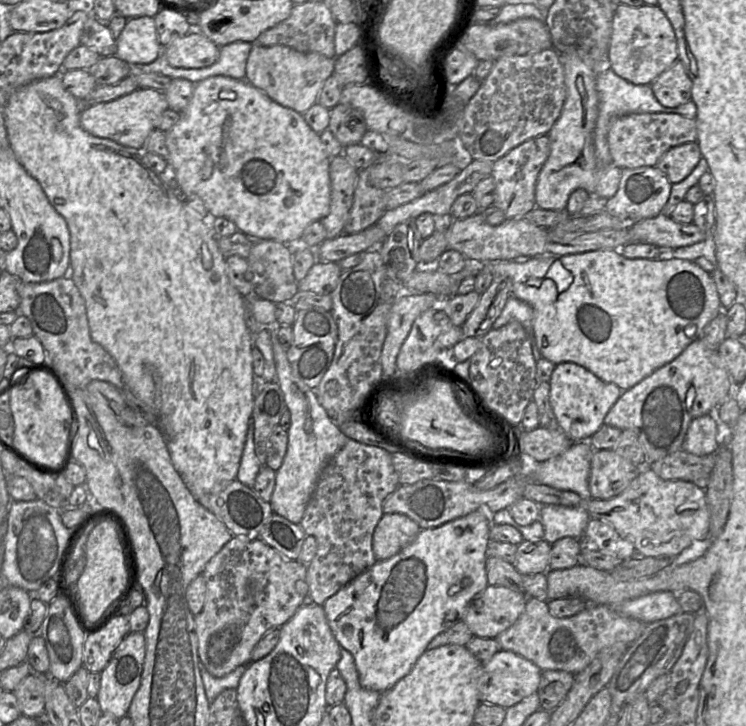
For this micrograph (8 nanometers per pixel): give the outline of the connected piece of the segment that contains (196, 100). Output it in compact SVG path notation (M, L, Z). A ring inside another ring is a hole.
M218 75L193 84L195 86L192 99L180 113L178 122L170 130L165 132L166 146L169 151L169 175L175 178L186 194L198 195L213 216L231 220L235 223L238 230L250 237L254 243L261 240L299 243L308 225L323 219L330 212L331 181L329 167L331 159L321 142L320 135L312 130L301 113L278 104L246 80L237 80L228 76Z

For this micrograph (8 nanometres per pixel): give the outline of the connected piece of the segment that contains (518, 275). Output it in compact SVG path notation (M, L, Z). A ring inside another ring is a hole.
M601 249L564 256L535 256L521 260L492 260L484 263L469 263L462 271L453 276L455 280L461 282L466 277L476 276L481 269L487 269L493 275L493 279L503 278L509 281L512 296L531 306L533 310L534 342L542 358L555 365L565 362L578 364L602 381L617 385L622 391L632 388L655 370L678 357L688 345L702 337L705 326L723 310L711 275L694 261L677 257L629 259L624 257L620 250Z

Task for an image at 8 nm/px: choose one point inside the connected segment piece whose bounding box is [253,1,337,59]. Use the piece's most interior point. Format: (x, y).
(310, 27)

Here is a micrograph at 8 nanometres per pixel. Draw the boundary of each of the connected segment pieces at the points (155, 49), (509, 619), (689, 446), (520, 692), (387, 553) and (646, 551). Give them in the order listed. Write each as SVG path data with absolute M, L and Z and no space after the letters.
M142 16L127 18L127 23L116 39L116 55L129 65L149 64L162 55L155 18Z
M488 585L469 602L462 621L474 637L495 639L518 620L527 600L524 592Z
M715 414L693 419L685 435L682 450L696 456L705 456L719 448L719 430Z
M500 650L488 662L483 663L478 680L479 700L505 709L512 707L538 691L541 673L542 670L531 661L514 652Z
M400 513L384 514L373 534L373 553L377 561L392 558L420 533L419 525Z
M643 468L622 493L611 499L583 499L575 492L533 481L526 482L522 498L540 506L582 507L590 518L610 524L622 537L631 541L635 555L643 557L675 558L694 542L709 539L710 512L705 490L690 481L663 480L650 468Z

